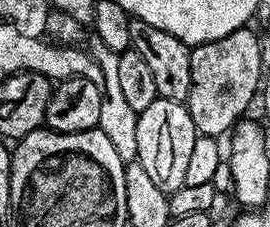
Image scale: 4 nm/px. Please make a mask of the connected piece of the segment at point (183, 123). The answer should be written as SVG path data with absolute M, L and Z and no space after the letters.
M158 98L147 105L137 116L135 141L137 142L136 162L147 169L151 181L159 185L167 193L178 191L185 186L187 164L191 158L191 148L194 147L198 134L195 121L191 121L191 113L185 103L176 103L170 99Z

